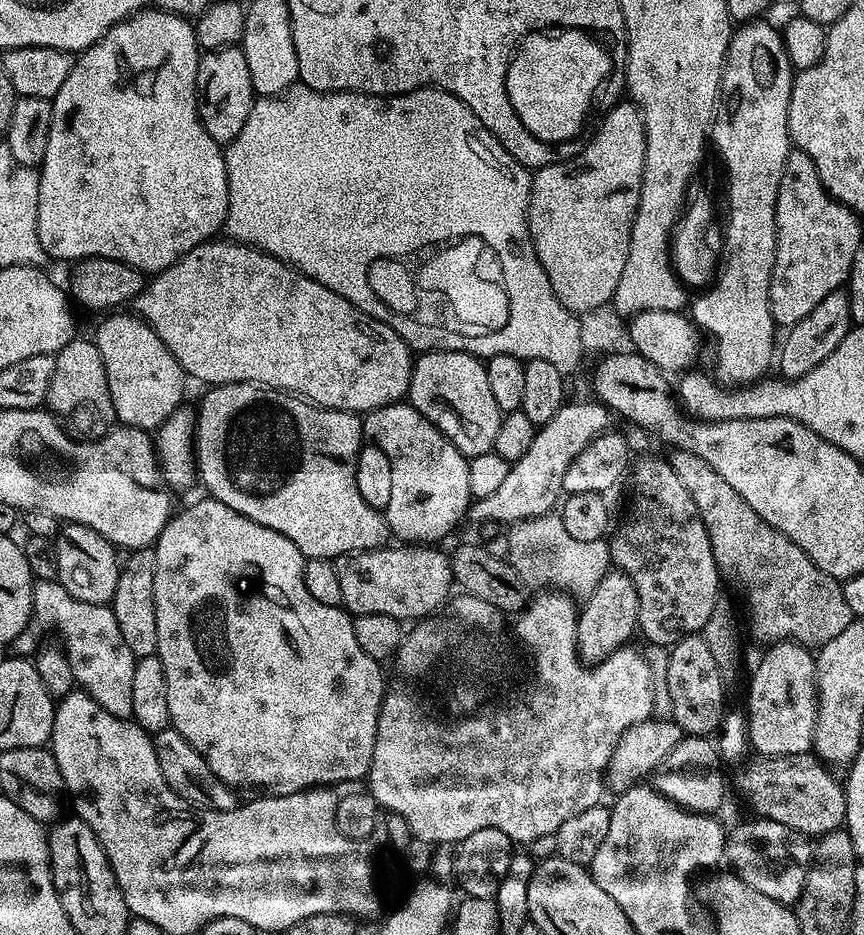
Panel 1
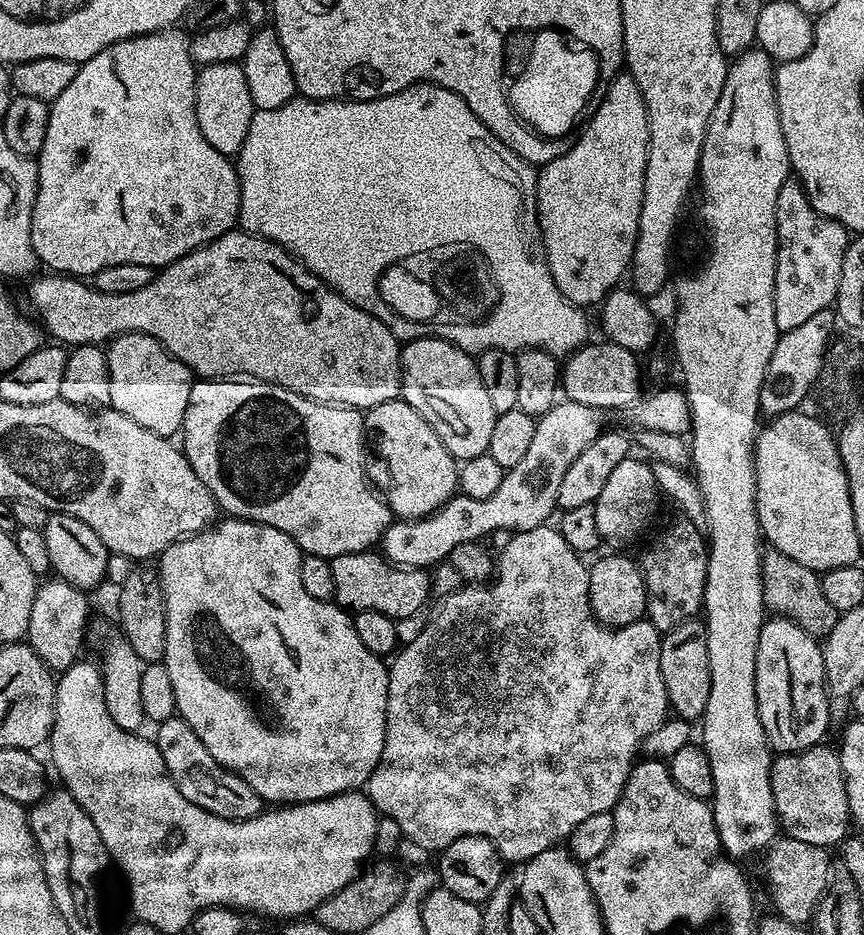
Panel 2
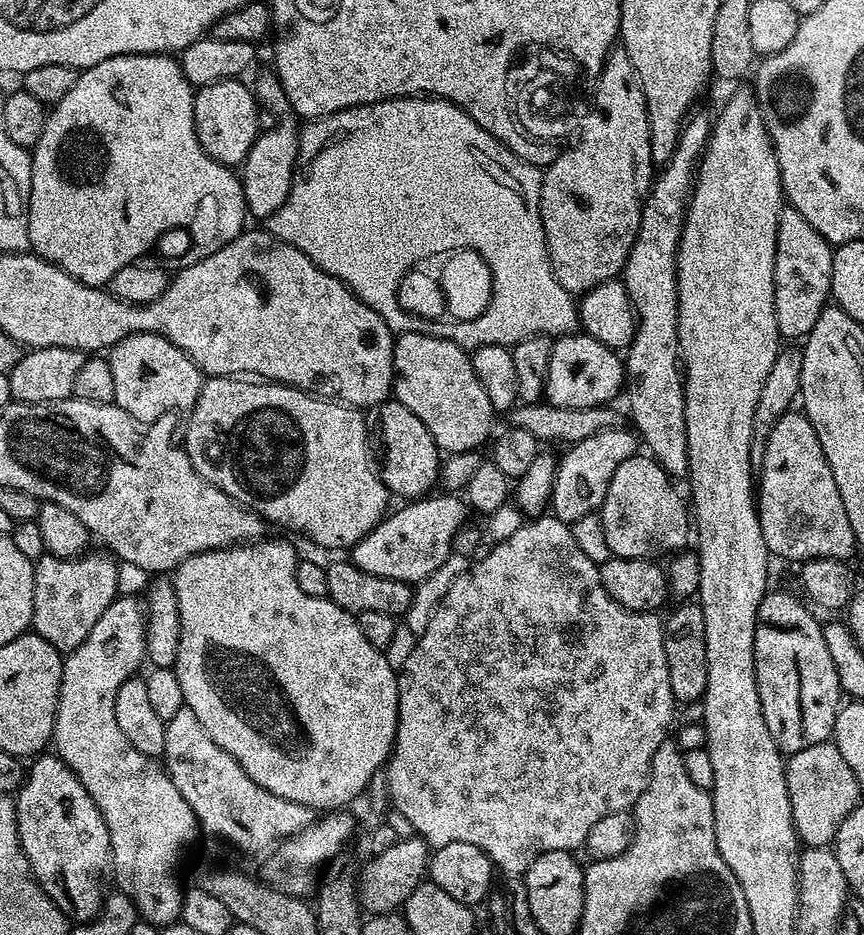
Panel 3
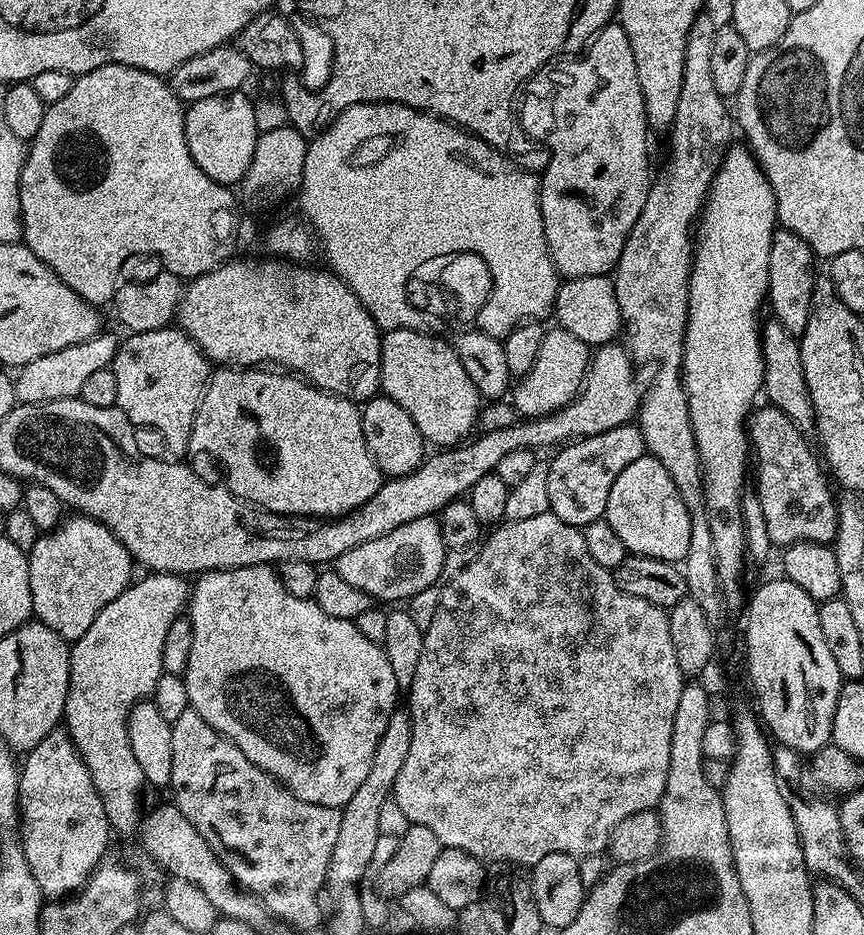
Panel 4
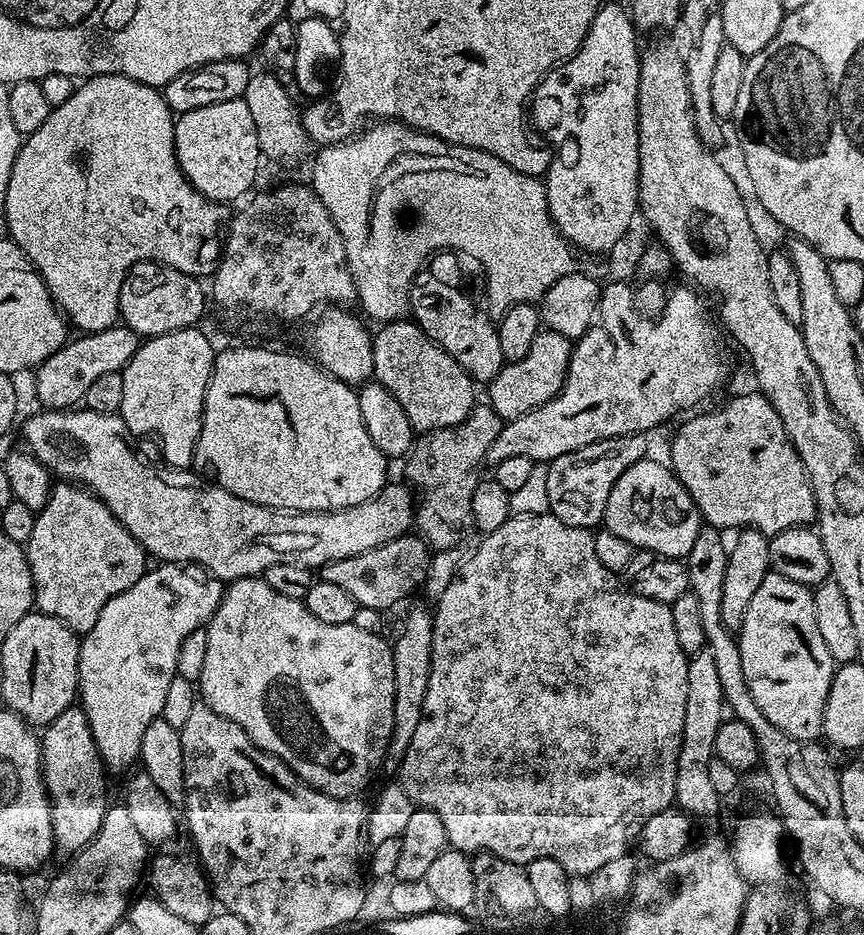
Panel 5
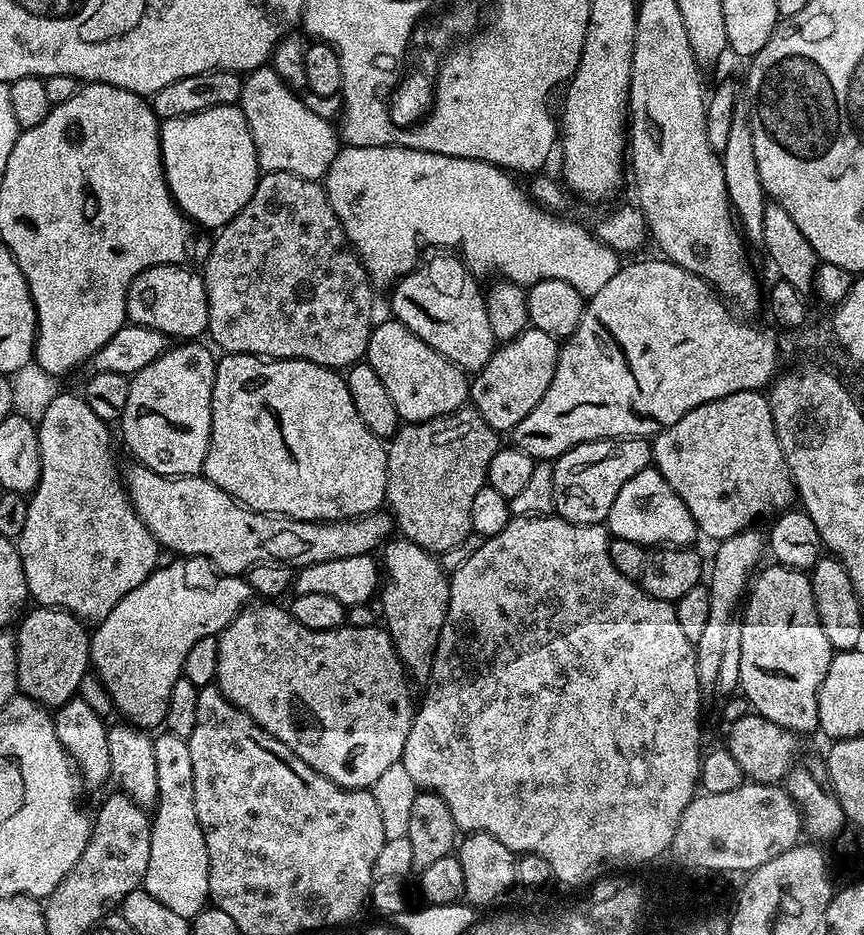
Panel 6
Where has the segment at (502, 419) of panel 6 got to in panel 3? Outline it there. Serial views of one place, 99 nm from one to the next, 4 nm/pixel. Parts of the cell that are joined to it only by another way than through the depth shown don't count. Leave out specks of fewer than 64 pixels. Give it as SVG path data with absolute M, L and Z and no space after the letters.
M569 334L552 340L550 350L550 370L546 370L546 386L544 400L554 406L567 408L589 408L590 406L608 406L613 403L616 395L621 395L626 384L626 364L621 353L608 348L602 342L583 334Z

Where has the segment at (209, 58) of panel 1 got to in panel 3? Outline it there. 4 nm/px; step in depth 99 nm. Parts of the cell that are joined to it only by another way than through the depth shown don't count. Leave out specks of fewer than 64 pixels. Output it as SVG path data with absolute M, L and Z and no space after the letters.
M240 78L219 80L196 88L194 92L196 137L206 150L206 154L210 154L210 158L214 158L219 164L242 165L261 127L261 113L258 111L255 91L249 85L247 88L244 82Z

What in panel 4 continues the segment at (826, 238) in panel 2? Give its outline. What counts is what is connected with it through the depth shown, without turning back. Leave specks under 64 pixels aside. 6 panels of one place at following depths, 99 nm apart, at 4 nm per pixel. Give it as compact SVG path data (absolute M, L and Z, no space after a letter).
M777 227L772 233L770 242L770 274L768 275L767 307L772 307L771 315L783 326L790 335L799 338L806 330L806 322L810 322L810 310L814 298L814 286L818 269L817 257L812 248L798 234L789 228Z

